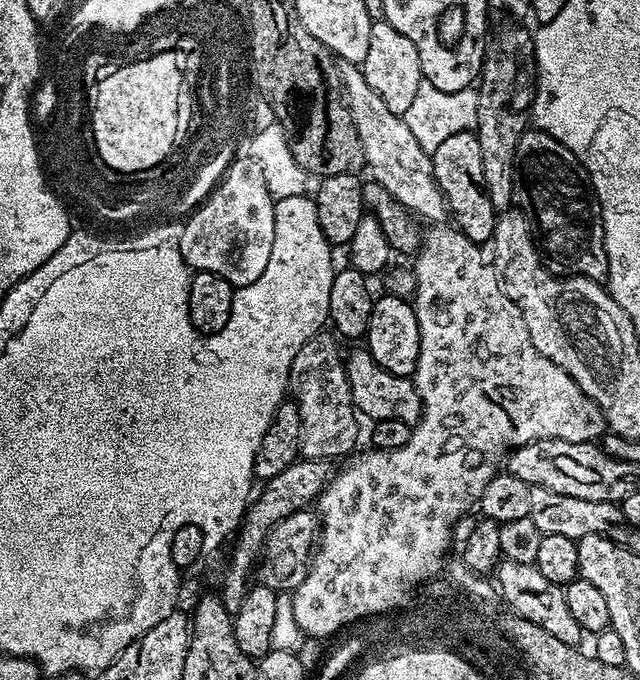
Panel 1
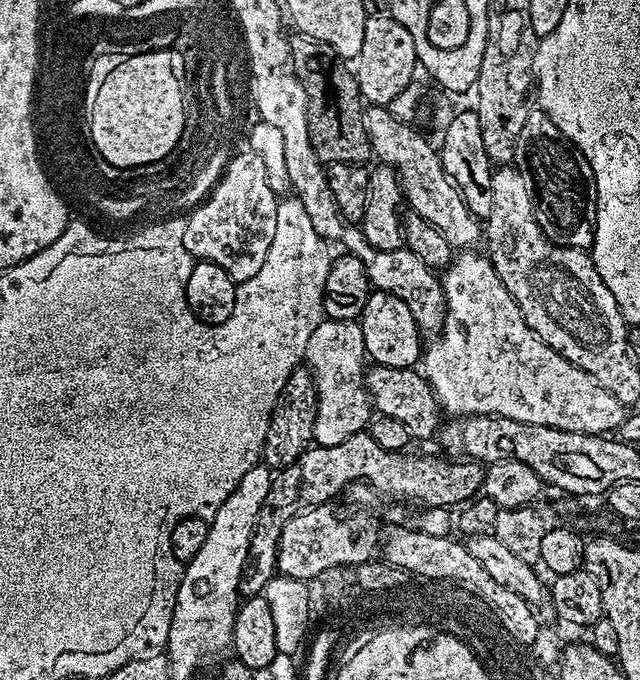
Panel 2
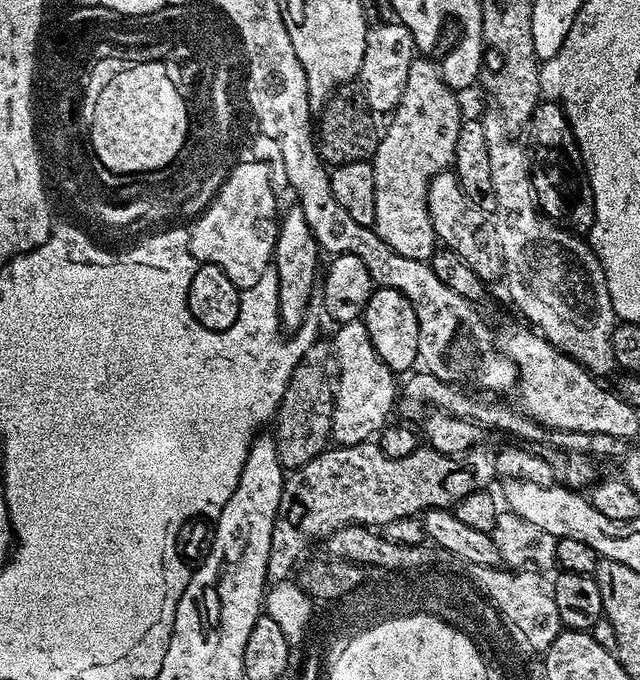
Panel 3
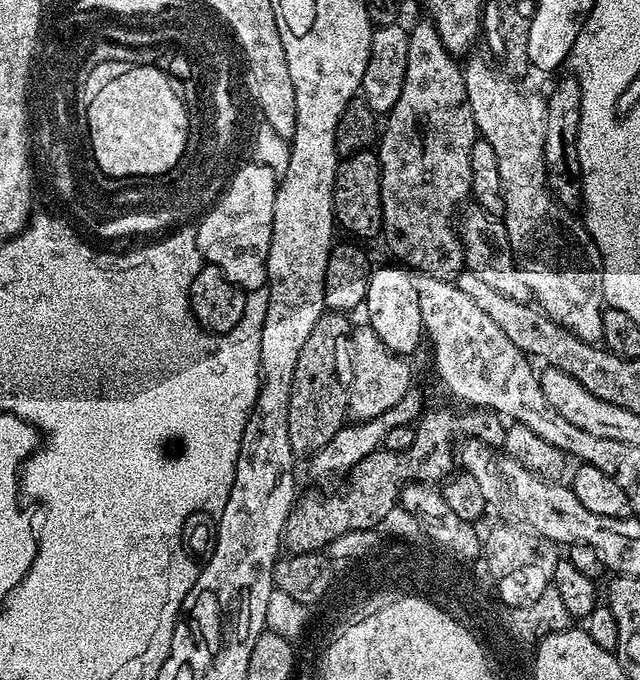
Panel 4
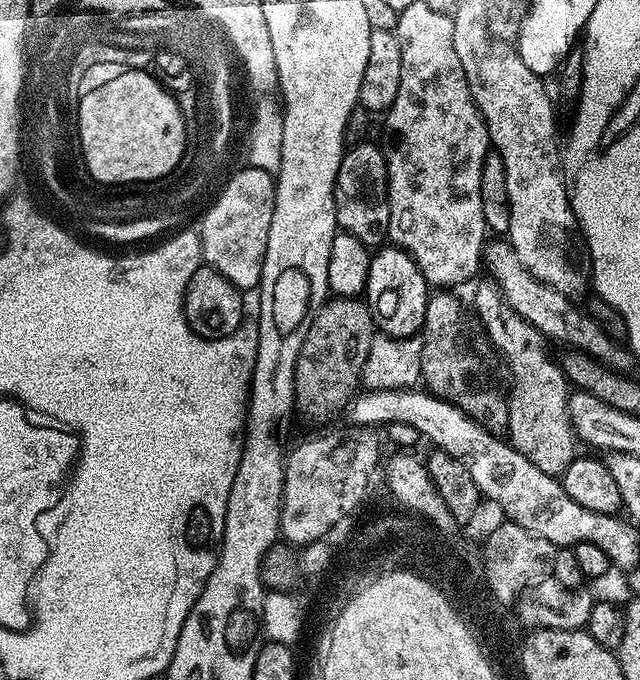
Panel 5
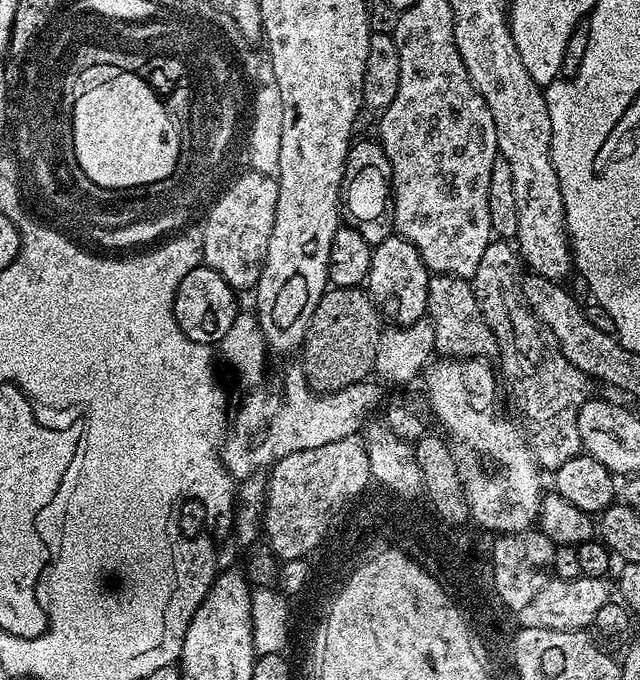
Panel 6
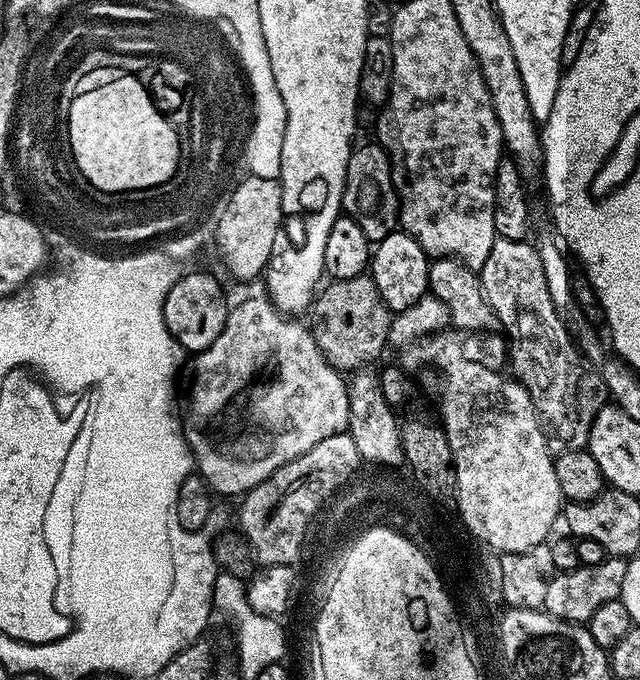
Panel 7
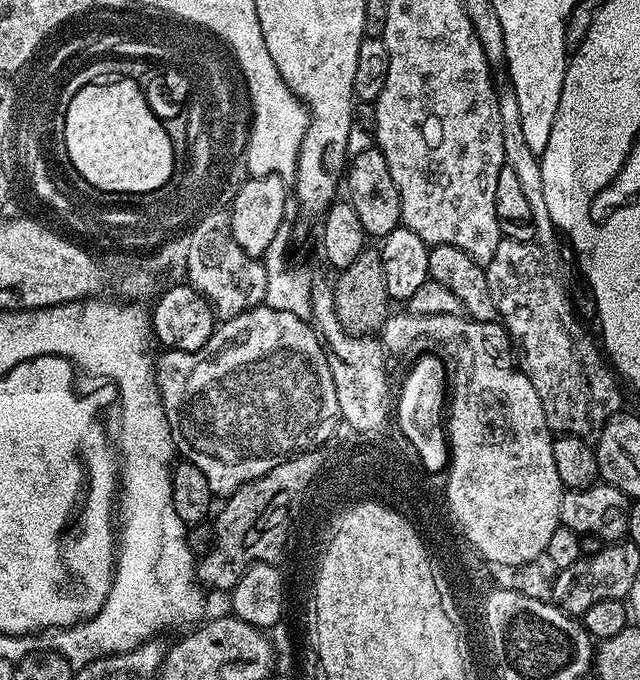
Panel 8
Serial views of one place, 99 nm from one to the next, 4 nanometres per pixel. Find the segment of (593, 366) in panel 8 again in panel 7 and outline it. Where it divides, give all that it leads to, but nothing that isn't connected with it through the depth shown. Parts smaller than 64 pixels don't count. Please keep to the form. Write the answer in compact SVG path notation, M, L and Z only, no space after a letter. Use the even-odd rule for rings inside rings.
M497 238L494 242L494 246L490 246L490 255L486 257L486 266L482 266L478 270L478 275L486 302L490 302L494 314L500 320L500 327L503 335L510 341L510 352L512 348L512 360L510 356L510 368L512 364L512 369L510 369L511 375L519 380L520 383L523 384L525 390L530 394L530 398L536 407L536 415L539 416L541 425L543 425L547 435L550 437L551 451L559 454L562 452L579 452L587 449L588 439L590 438L590 426L594 426L594 418L598 414L598 410L602 410L604 405L609 403L610 393L608 387L602 382L602 378L596 373L595 368L593 368L591 360L586 359L583 352L580 351L572 333L569 332L568 327L564 325L564 319L556 312L554 302L550 298L550 290L546 290L546 274L542 274L542 258L540 257L539 247L528 240L502 240Z

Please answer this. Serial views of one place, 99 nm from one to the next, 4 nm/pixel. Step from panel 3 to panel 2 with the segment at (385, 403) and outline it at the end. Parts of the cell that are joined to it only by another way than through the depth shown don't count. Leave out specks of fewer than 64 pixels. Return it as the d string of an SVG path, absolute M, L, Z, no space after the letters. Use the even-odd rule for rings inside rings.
M321 319L306 342L303 363L314 378L316 417L313 441L319 447L338 446L354 434L365 431L374 416L368 391L364 389L366 353L359 323L355 320Z

